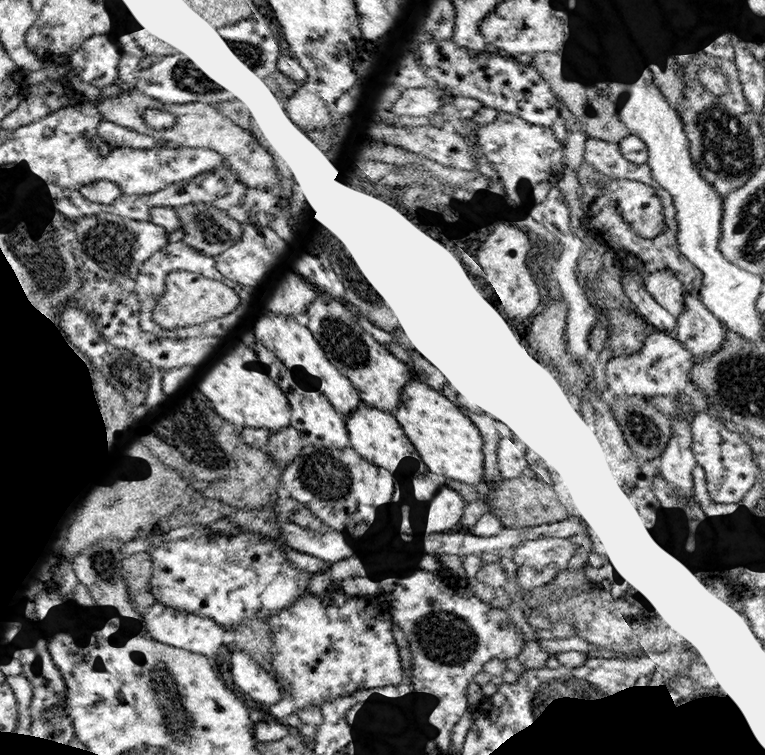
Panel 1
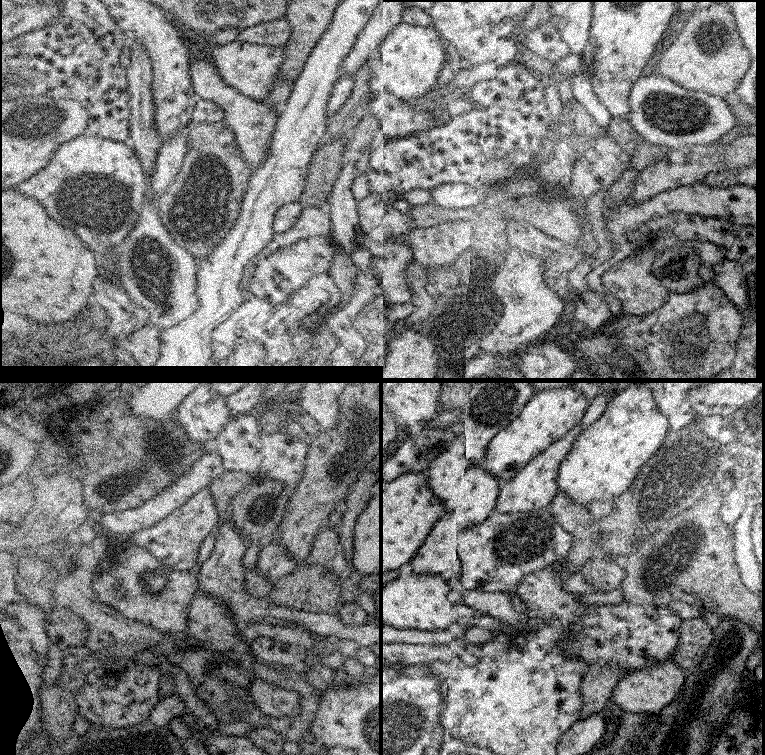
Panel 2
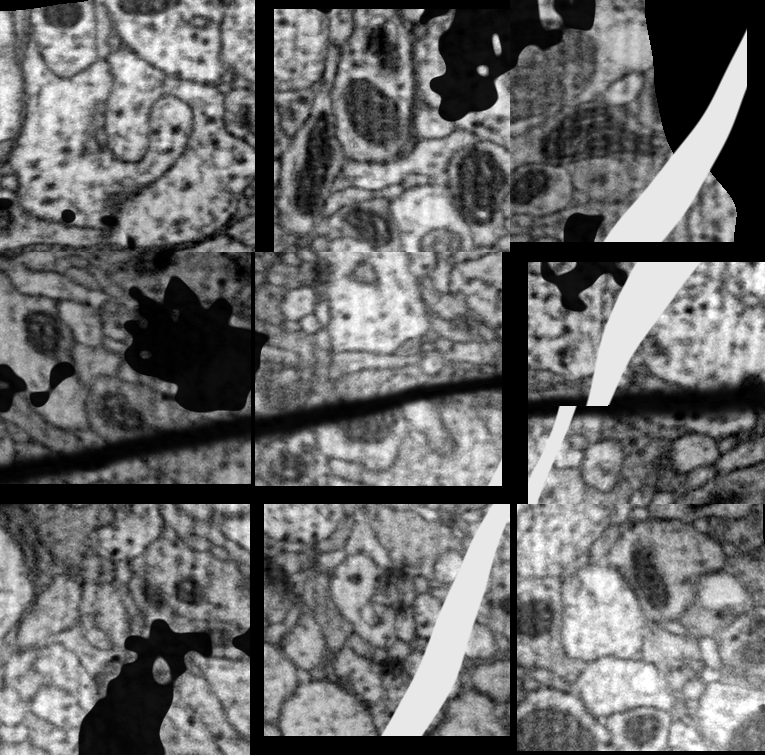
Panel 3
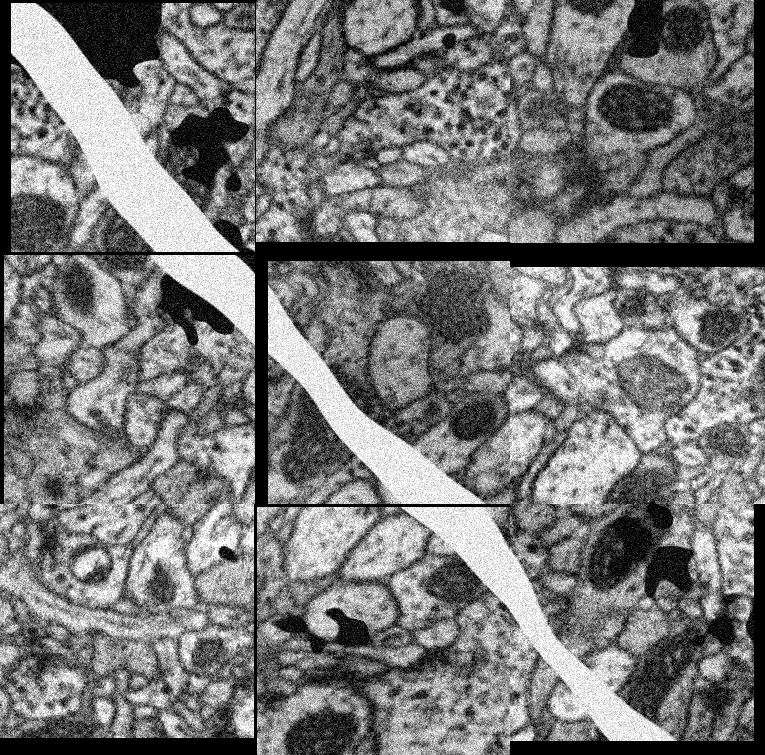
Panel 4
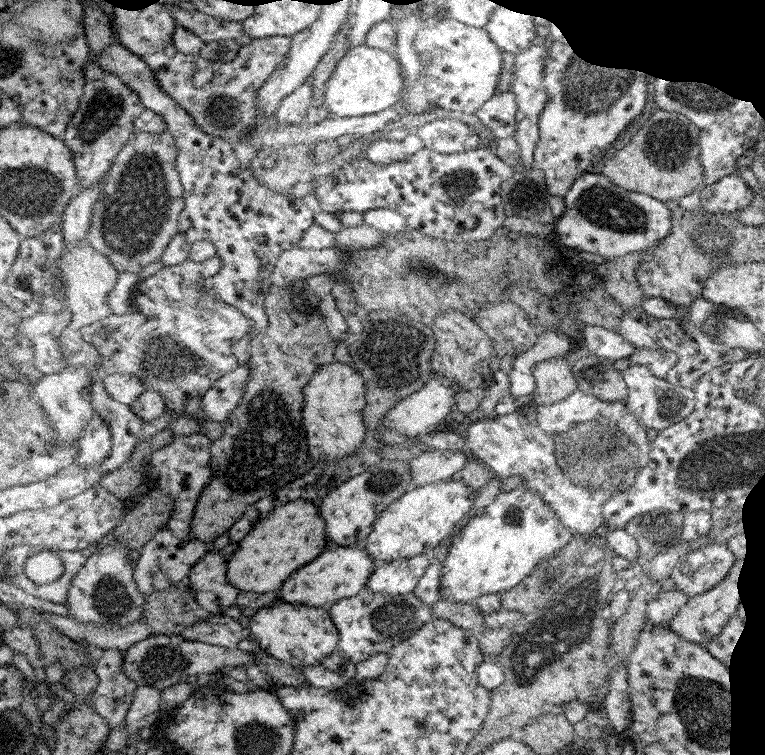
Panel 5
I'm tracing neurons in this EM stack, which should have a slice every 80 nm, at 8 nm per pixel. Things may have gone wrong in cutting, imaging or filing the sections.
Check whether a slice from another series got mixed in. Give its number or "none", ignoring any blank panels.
3

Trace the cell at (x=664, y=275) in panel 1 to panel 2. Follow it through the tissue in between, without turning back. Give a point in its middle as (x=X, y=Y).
(x=246, y=356)

